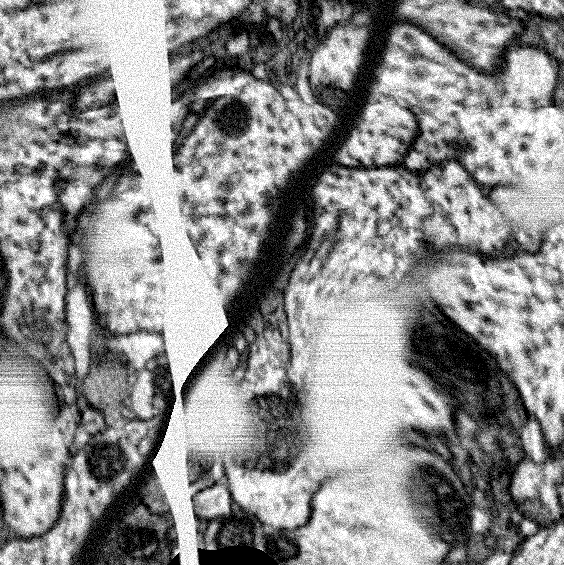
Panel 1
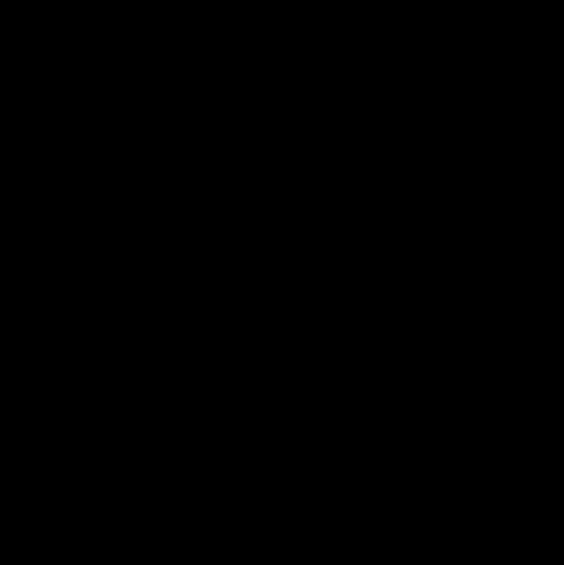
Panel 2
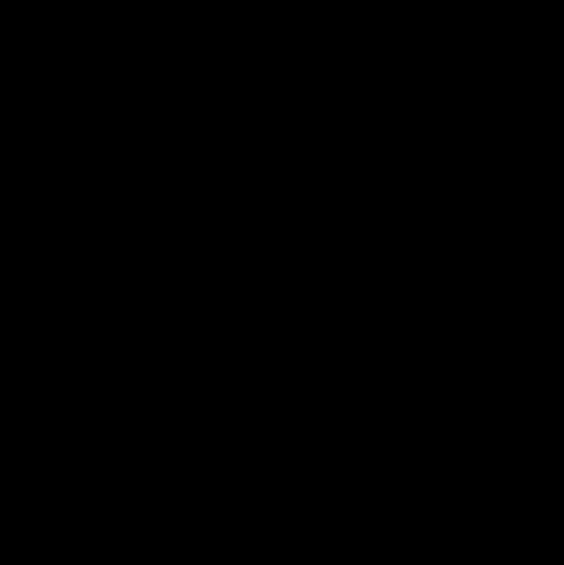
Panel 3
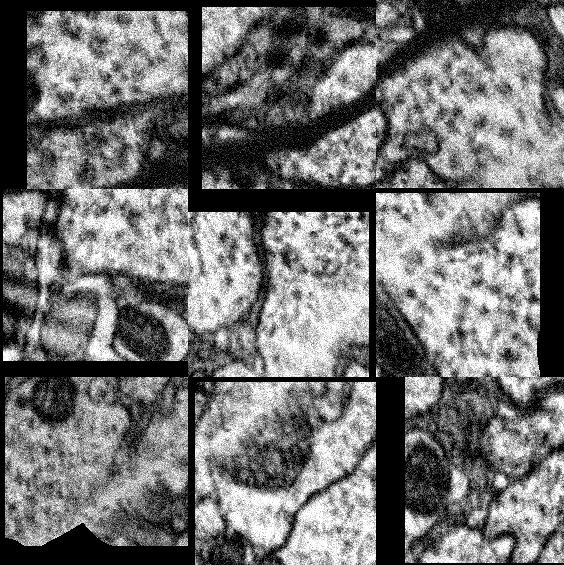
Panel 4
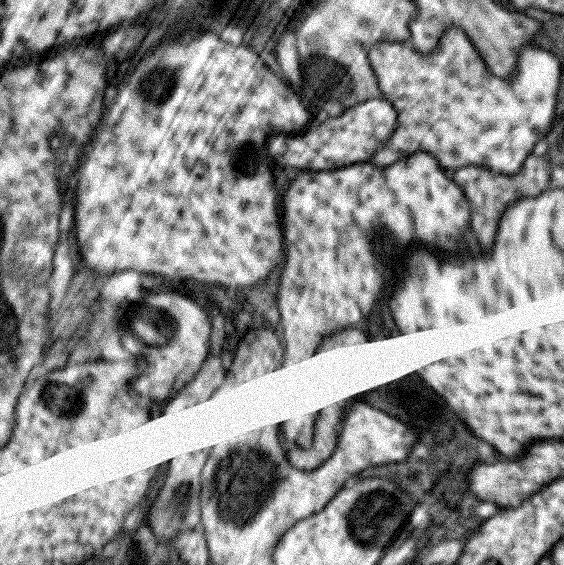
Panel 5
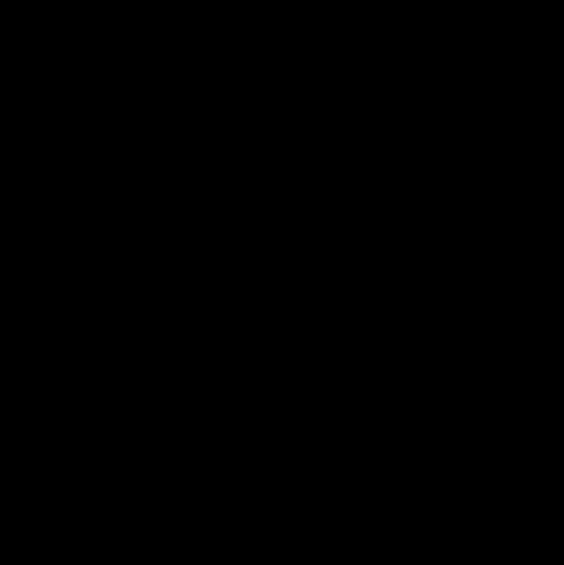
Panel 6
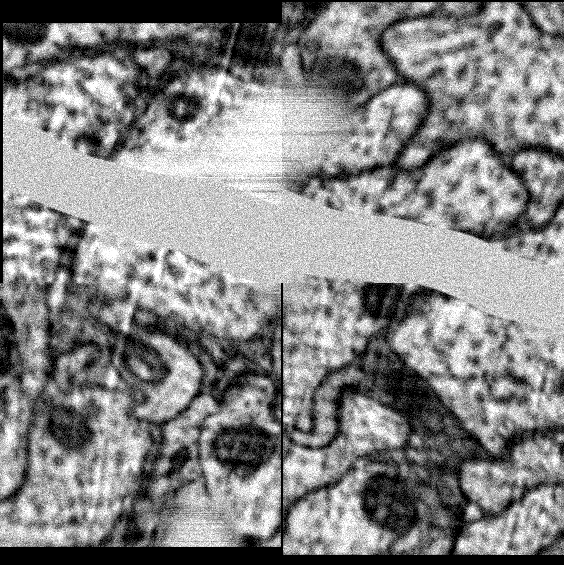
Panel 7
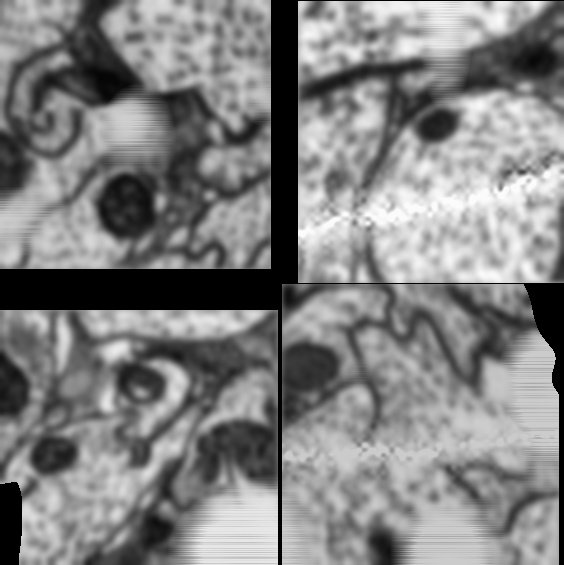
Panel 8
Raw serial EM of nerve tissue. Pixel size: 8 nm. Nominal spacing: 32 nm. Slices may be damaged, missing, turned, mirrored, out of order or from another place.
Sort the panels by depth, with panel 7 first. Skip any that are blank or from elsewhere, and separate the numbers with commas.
7, 5, 8, 1, 4

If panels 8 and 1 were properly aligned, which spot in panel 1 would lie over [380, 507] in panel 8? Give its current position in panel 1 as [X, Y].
[424, 211]

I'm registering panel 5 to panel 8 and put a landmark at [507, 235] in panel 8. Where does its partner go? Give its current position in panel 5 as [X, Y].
[225, 234]

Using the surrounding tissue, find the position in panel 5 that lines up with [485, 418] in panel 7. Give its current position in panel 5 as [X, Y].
[503, 429]

